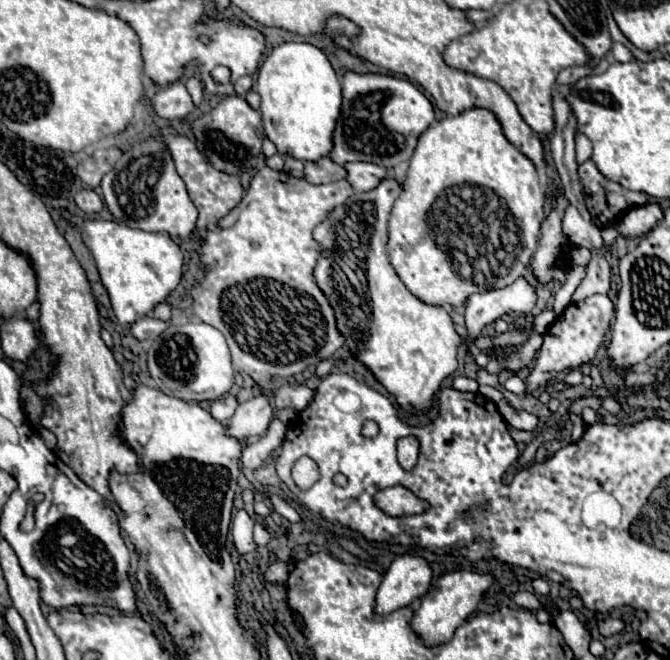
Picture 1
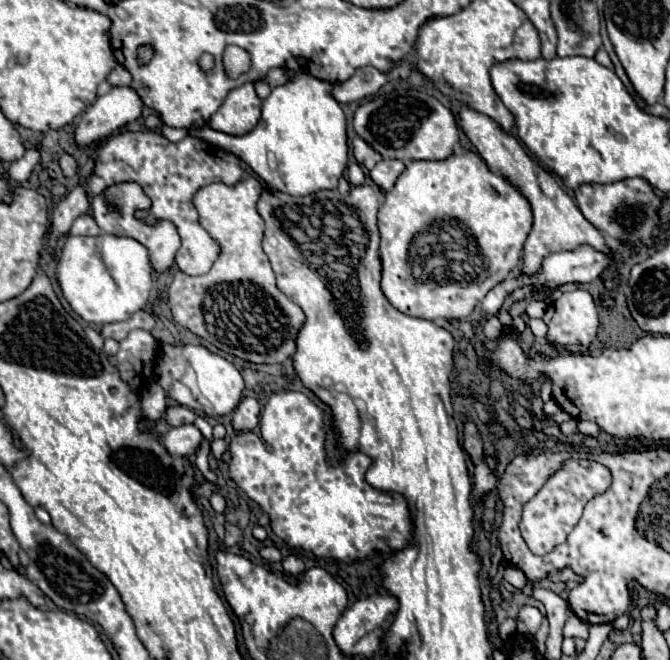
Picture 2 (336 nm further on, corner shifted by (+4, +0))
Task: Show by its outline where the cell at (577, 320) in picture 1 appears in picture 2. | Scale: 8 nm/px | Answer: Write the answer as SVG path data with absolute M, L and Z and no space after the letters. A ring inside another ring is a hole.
M587 290L563 292L553 300L545 312L545 324L549 328L547 342L571 346L589 346L597 336L597 304Z

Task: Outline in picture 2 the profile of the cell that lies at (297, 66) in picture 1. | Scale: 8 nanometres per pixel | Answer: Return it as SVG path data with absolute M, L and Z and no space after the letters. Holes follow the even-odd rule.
M287 70L289 82L275 86L271 94L263 100L261 106L261 120L253 128L253 132L245 136L223 136L221 132L215 132L207 126L193 130L189 134L195 134L197 138L203 138L209 144L215 144L237 158L243 158L263 180L269 188L281 190L291 196L307 196L317 190L333 190L337 188L339 176L343 176L343 170L347 166L347 134L345 134L345 114L339 106L339 102L333 98L331 90L333 86L325 80L319 80L311 74ZM269 152L275 156L275 166L269 166Z

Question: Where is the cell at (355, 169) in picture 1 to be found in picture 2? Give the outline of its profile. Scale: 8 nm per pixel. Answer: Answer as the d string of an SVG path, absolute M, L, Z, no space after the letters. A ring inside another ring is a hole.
M381 160L379 164L375 164L375 168L369 172L369 176L381 190L387 192L393 188L397 176L403 170L405 170L405 164L401 160L395 160L395 164L393 164L393 160ZM393 170L395 170L395 174L393 174Z

